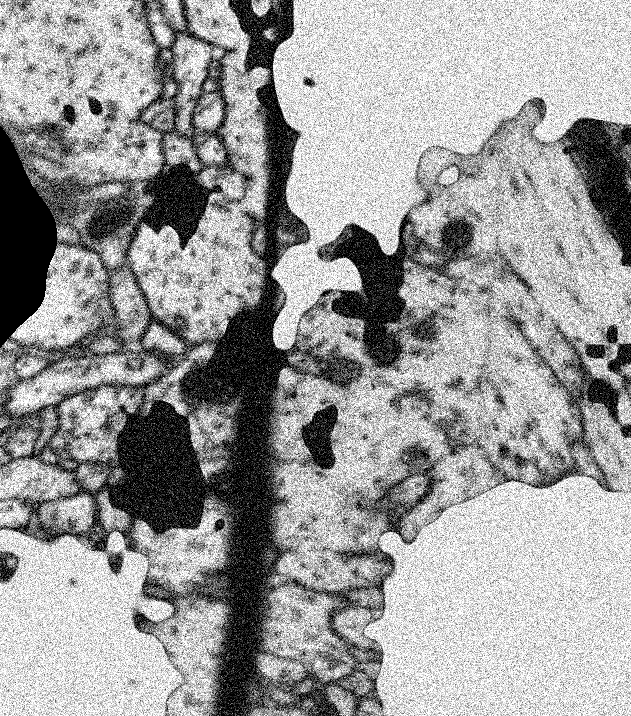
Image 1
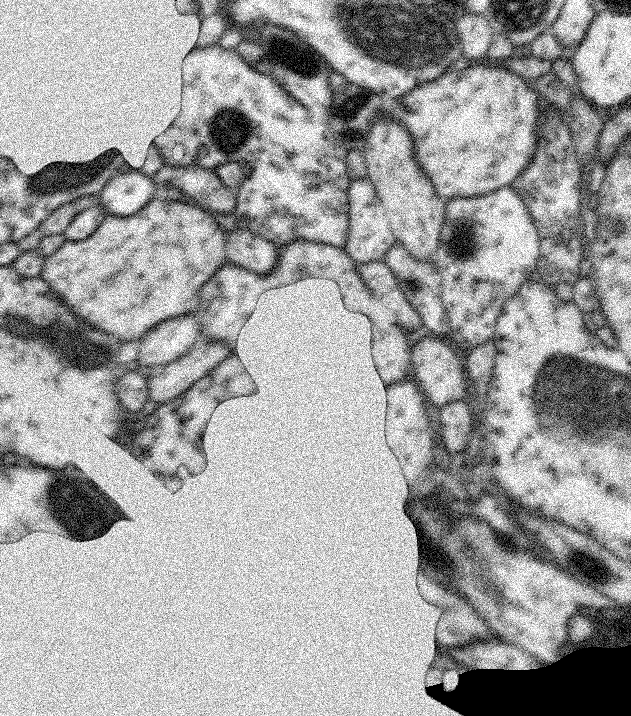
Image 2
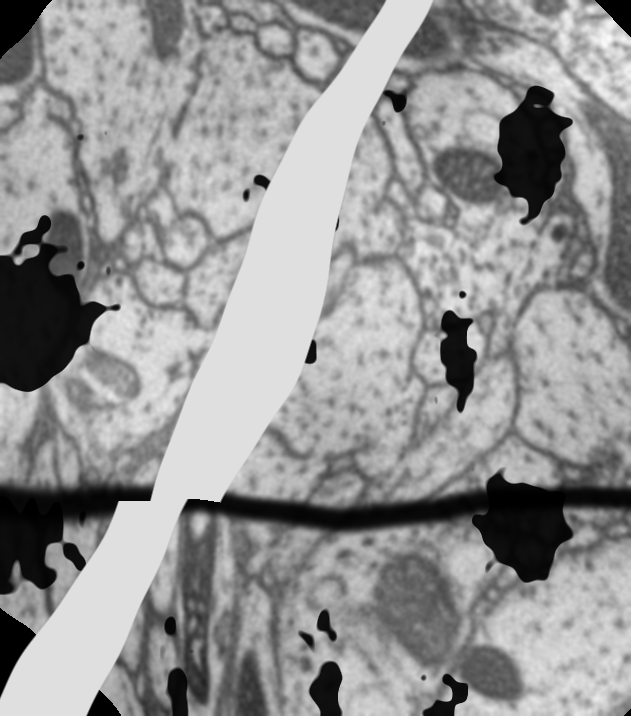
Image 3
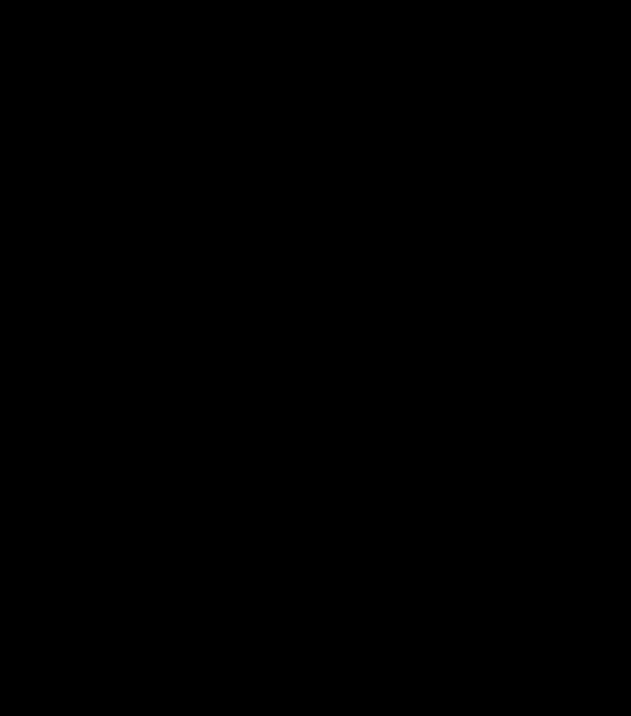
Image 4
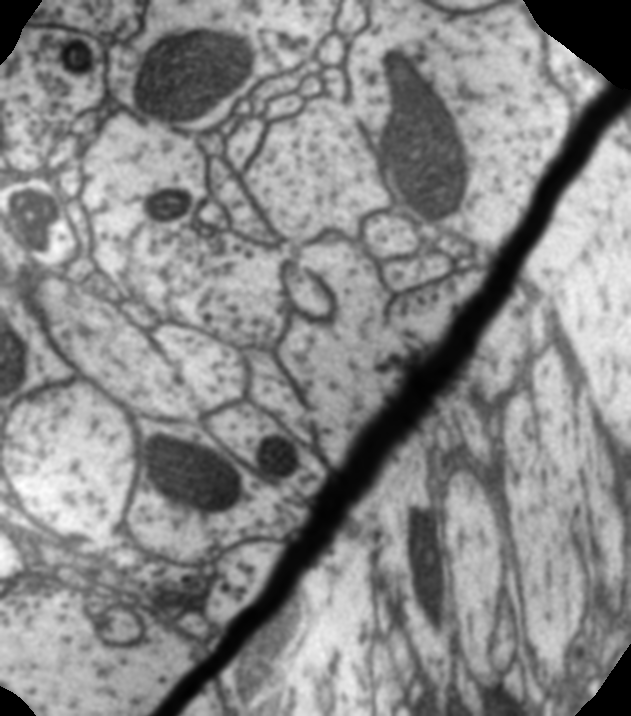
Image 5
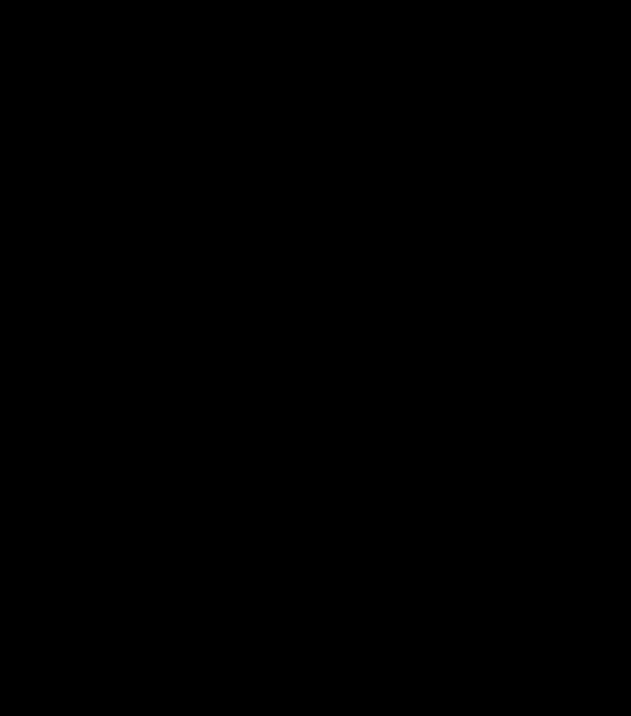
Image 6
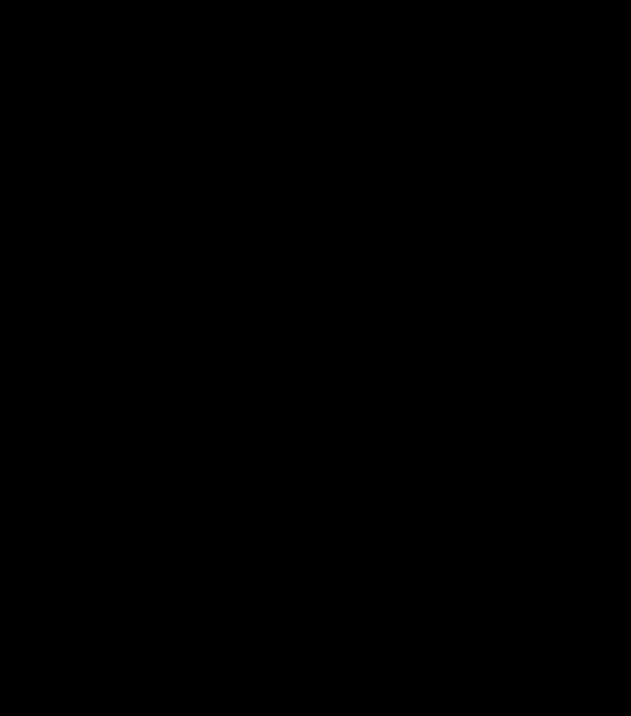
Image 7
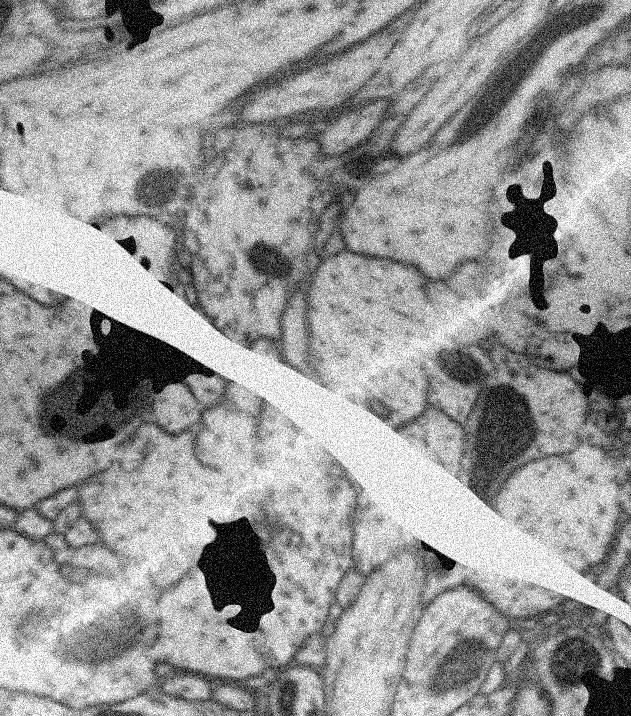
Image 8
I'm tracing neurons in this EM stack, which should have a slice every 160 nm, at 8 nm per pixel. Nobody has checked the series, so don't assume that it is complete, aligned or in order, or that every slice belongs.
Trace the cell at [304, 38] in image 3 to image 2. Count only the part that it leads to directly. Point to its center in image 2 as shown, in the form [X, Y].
[123, 192]

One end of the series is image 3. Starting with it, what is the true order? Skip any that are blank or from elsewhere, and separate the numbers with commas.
3, 2, 5, 8, 1

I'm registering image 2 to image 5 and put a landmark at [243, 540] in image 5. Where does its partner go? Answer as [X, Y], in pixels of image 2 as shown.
[505, 301]

